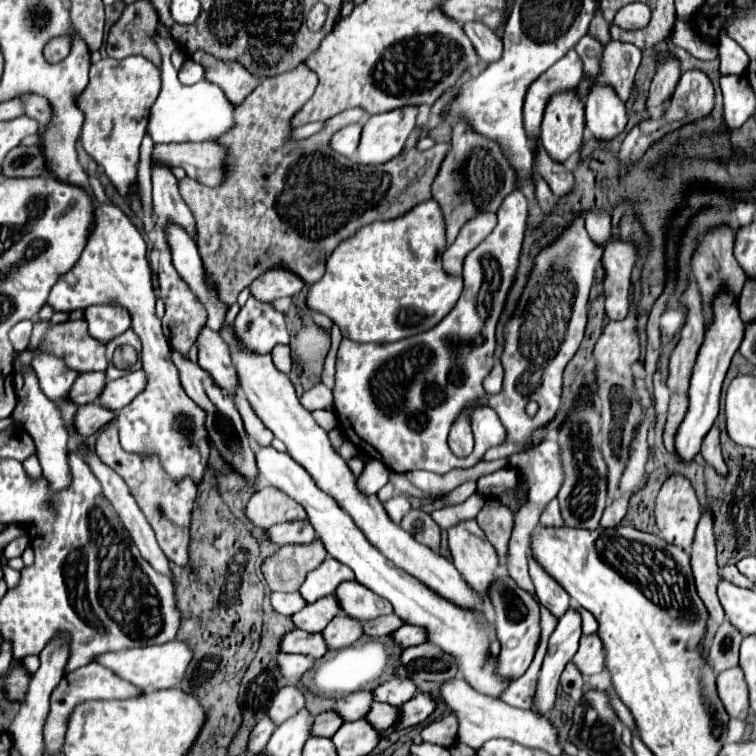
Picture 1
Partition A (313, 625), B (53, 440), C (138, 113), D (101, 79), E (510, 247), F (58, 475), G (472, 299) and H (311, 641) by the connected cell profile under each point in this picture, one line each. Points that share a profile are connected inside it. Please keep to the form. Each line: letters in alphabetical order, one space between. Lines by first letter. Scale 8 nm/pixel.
A
B F
C D
E G
H

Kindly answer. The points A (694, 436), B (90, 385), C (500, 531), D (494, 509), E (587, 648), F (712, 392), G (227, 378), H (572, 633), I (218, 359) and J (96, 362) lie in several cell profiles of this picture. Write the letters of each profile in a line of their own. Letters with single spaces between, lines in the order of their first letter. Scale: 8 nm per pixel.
A F
B
C D
E
G I
H
J

